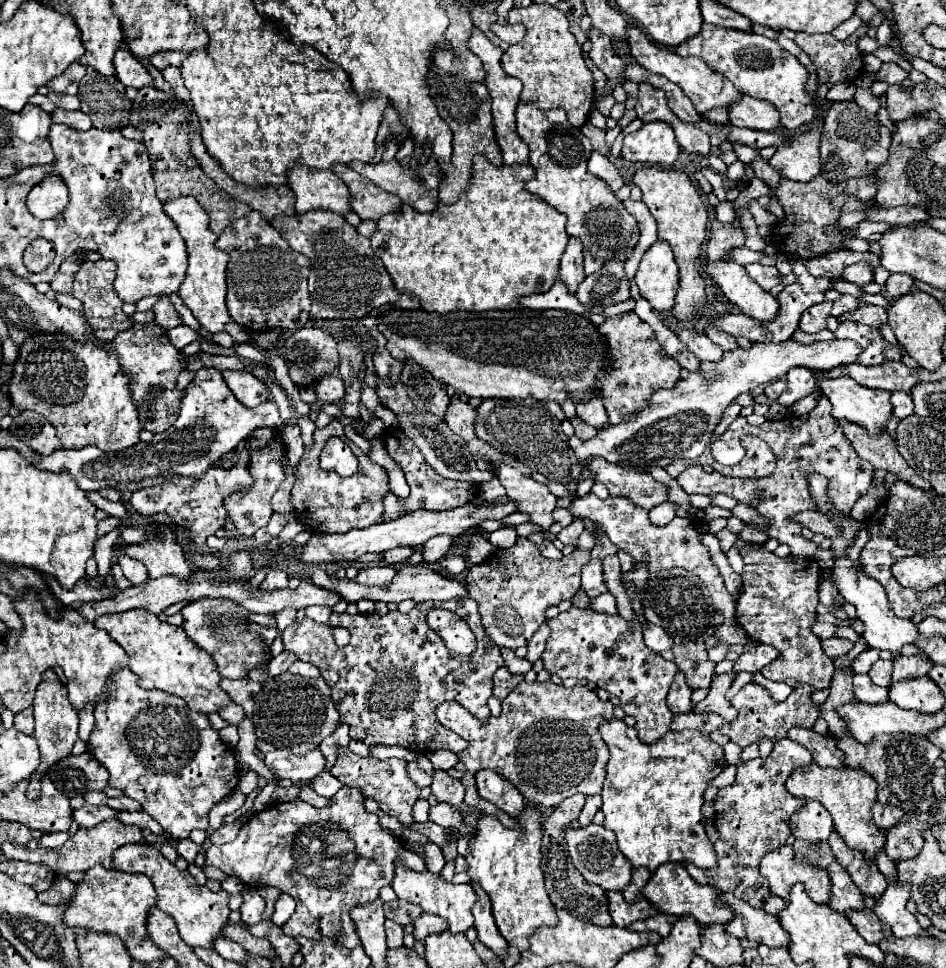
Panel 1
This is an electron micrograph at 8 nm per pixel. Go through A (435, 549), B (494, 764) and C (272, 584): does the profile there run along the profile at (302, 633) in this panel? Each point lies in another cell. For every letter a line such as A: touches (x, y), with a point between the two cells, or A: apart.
A: apart
B: touches (451, 729)
C: apart

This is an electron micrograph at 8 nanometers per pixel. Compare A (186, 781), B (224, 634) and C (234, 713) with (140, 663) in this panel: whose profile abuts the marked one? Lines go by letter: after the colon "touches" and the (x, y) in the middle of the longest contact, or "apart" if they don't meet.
A: touches (166, 692)
B: touches (202, 649)
C: touches (225, 707)

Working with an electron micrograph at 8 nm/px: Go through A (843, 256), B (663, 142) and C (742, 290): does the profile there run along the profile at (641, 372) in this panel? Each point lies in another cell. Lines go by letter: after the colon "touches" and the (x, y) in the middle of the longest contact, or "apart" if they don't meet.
A: apart
B: apart
C: apart

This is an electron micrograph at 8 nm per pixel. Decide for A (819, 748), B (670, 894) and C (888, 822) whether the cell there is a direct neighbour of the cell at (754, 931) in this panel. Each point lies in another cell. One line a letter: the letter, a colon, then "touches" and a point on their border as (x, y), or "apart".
A: apart
B: touches (729, 907)
C: apart

